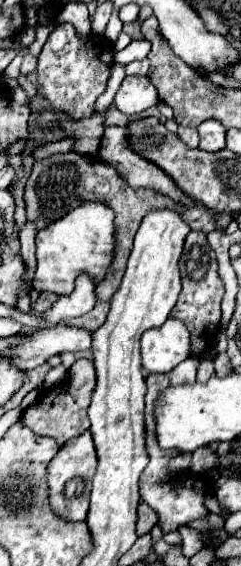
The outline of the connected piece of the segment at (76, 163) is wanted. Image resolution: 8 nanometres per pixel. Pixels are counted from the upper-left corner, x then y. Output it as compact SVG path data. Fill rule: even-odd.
M70 151L70 153L52 155L52 157L46 157L46 159L40 159L40 161L34 163L34 171L32 171L28 185L26 185L26 221L34 223L38 231L48 227L50 223L62 219L66 213L70 213L70 209L76 209L78 205L82 205L86 201L104 203L116 213L116 221L114 221L114 225L116 225L114 261L112 261L106 277L104 277L104 281L96 287L96 299L102 299L102 301L110 301L112 295L116 293L116 289L120 287L120 281L122 281L122 275L124 275L124 269L126 269L126 261L128 261L128 255L132 251L132 241L134 241L136 229L140 227L144 211L158 209L158 207L172 207L172 209L180 209L182 217L190 223L190 227L194 231L210 233L210 231L218 229L216 217L212 213L208 213L206 209L200 209L200 205L184 207L184 205L174 203L170 197L166 197L166 195L162 195L154 189L132 189L116 173L116 169L112 169L110 165L104 165L96 157L84 157L84 155Z

